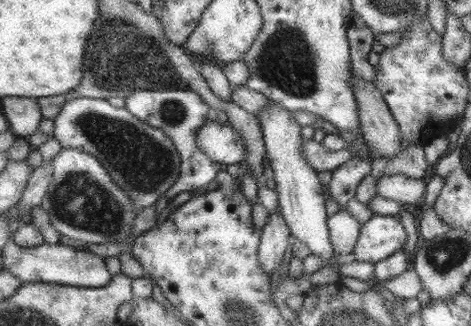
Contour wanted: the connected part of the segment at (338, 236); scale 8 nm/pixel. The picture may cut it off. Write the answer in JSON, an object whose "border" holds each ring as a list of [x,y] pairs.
{"border":[[[339,209],[336,213],[328,215],[328,238],[330,238],[332,250],[337,254],[352,253],[352,248],[359,236],[360,226],[345,209]]]}

